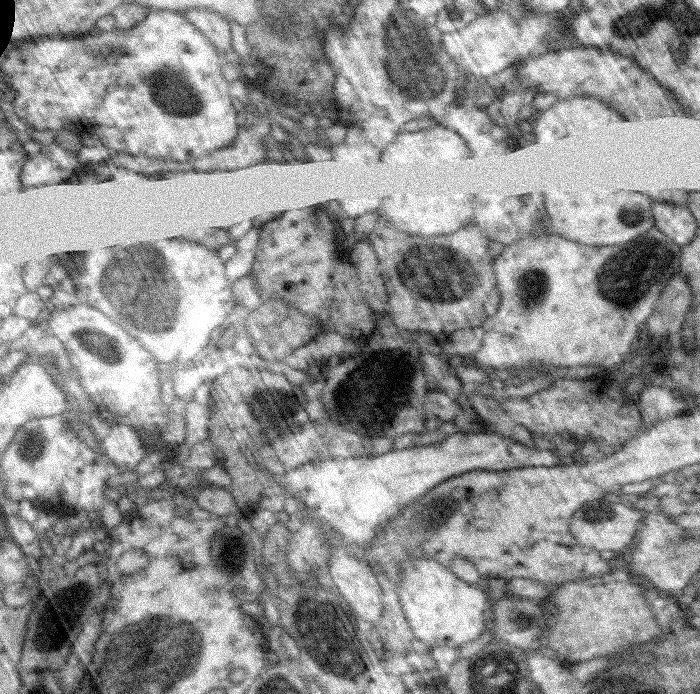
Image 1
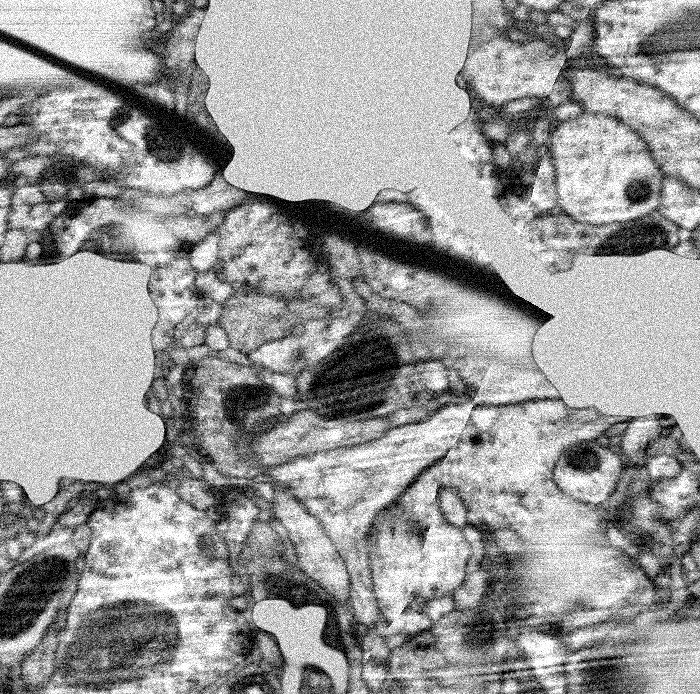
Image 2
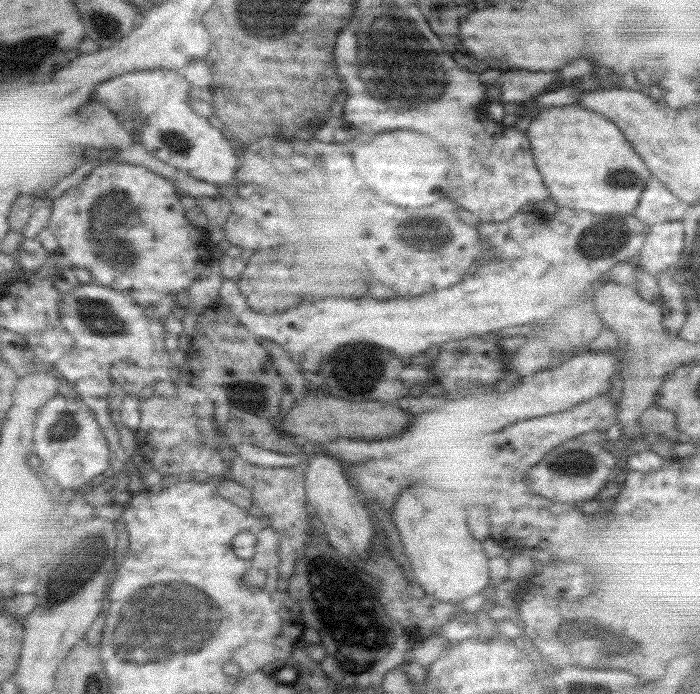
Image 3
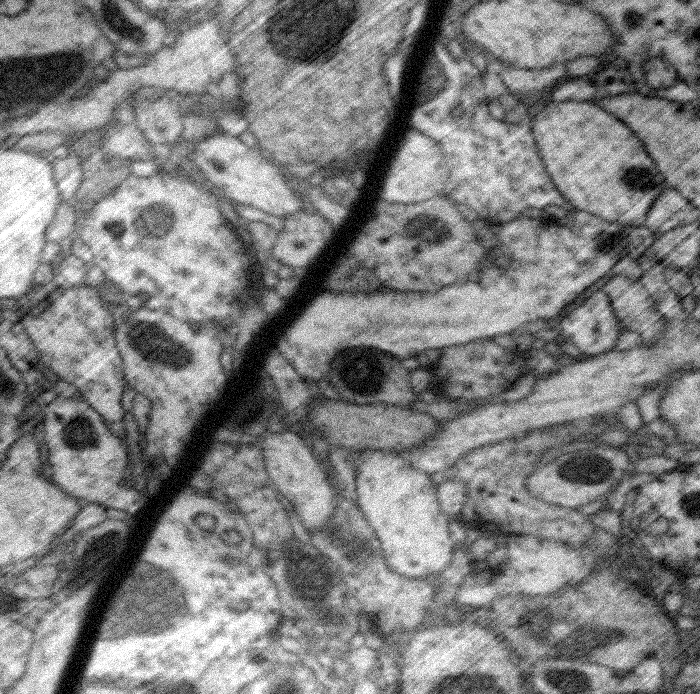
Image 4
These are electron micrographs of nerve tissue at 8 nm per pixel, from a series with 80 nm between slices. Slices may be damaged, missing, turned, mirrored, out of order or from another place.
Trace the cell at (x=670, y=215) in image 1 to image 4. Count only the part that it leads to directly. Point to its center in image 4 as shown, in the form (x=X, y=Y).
(x=671, y=209)

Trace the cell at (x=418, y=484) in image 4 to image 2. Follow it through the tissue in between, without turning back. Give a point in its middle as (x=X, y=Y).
(x=428, y=557)

